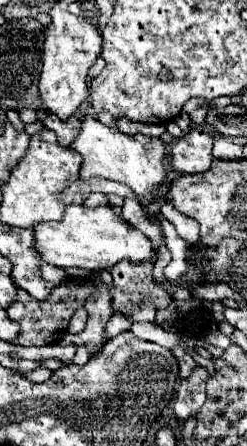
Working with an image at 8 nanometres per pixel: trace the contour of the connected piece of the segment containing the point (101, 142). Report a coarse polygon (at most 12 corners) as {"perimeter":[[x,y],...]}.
{"perimeter":[[84,117],[72,149],[80,177],[128,185],[138,197],[166,179],[168,147]]}

